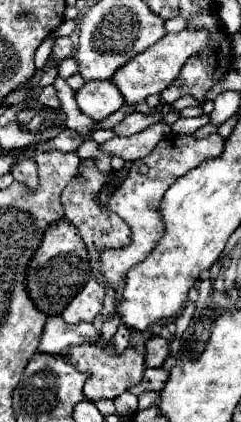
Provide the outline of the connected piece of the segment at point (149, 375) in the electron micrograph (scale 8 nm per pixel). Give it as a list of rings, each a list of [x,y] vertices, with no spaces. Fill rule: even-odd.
[[[148,367],[146,373],[144,373],[144,379],[140,381],[140,385],[132,387],[132,393],[134,393],[134,395],[142,395],[142,393],[146,393],[146,391],[156,391],[156,393],[160,393],[160,391],[164,389],[166,381],[168,381],[168,375],[170,375],[170,373],[168,373],[164,367],[158,367],[158,369]]]

